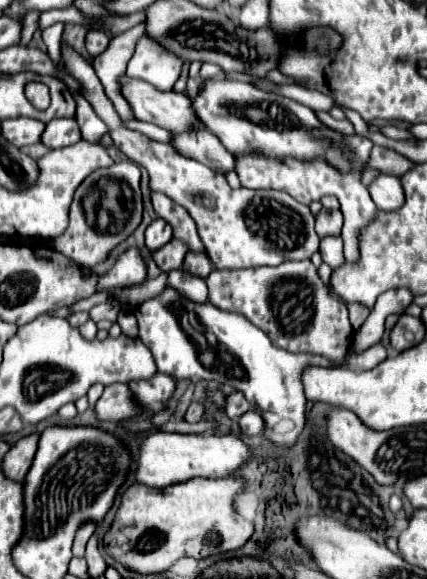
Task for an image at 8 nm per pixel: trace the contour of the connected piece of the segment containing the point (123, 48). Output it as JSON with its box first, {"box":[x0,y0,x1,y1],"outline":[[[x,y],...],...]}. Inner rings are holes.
{"box":[94,24,144,120],"outline":[[[136,24],[134,28],[114,36],[110,40],[110,46],[106,48],[106,52],[102,52],[94,60],[96,76],[100,78],[106,96],[110,98],[110,102],[114,104],[114,108],[122,120],[132,120],[134,116],[130,112],[128,102],[120,94],[118,76],[122,76],[126,72],[126,64],[134,52],[134,46],[136,46],[138,38],[142,36],[142,32],[144,32],[144,24]]]}

